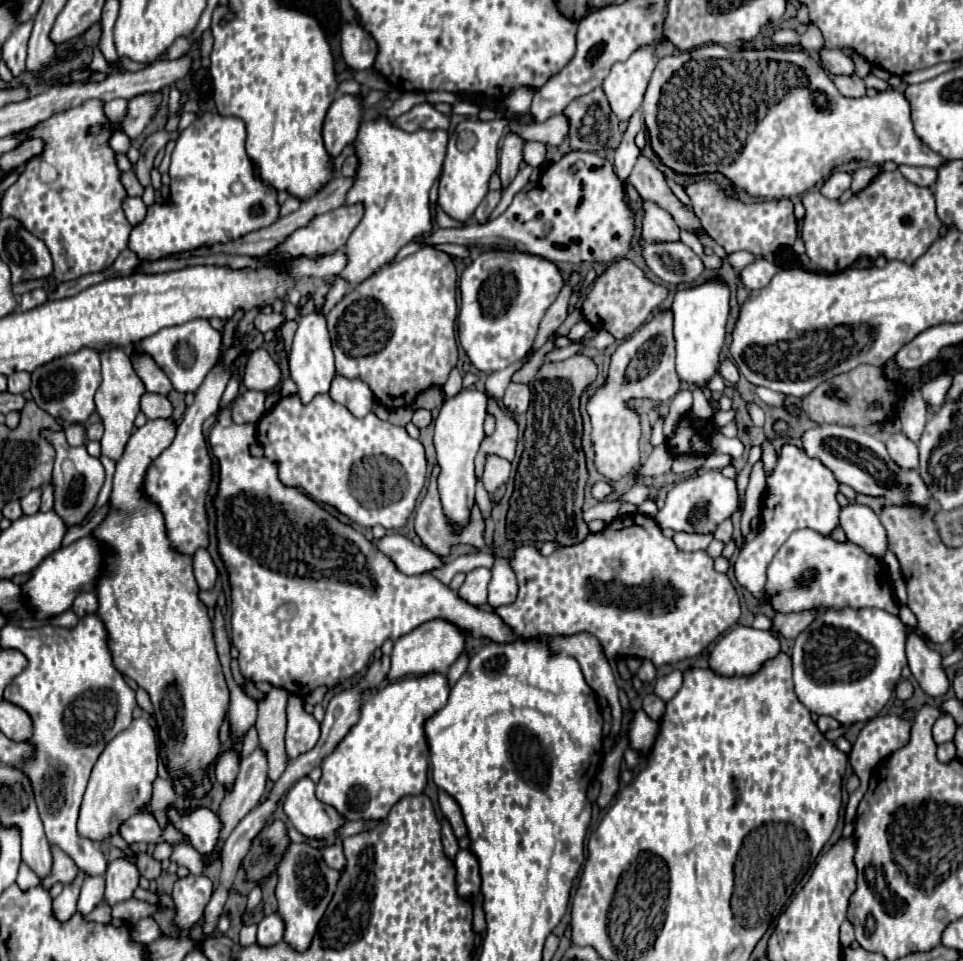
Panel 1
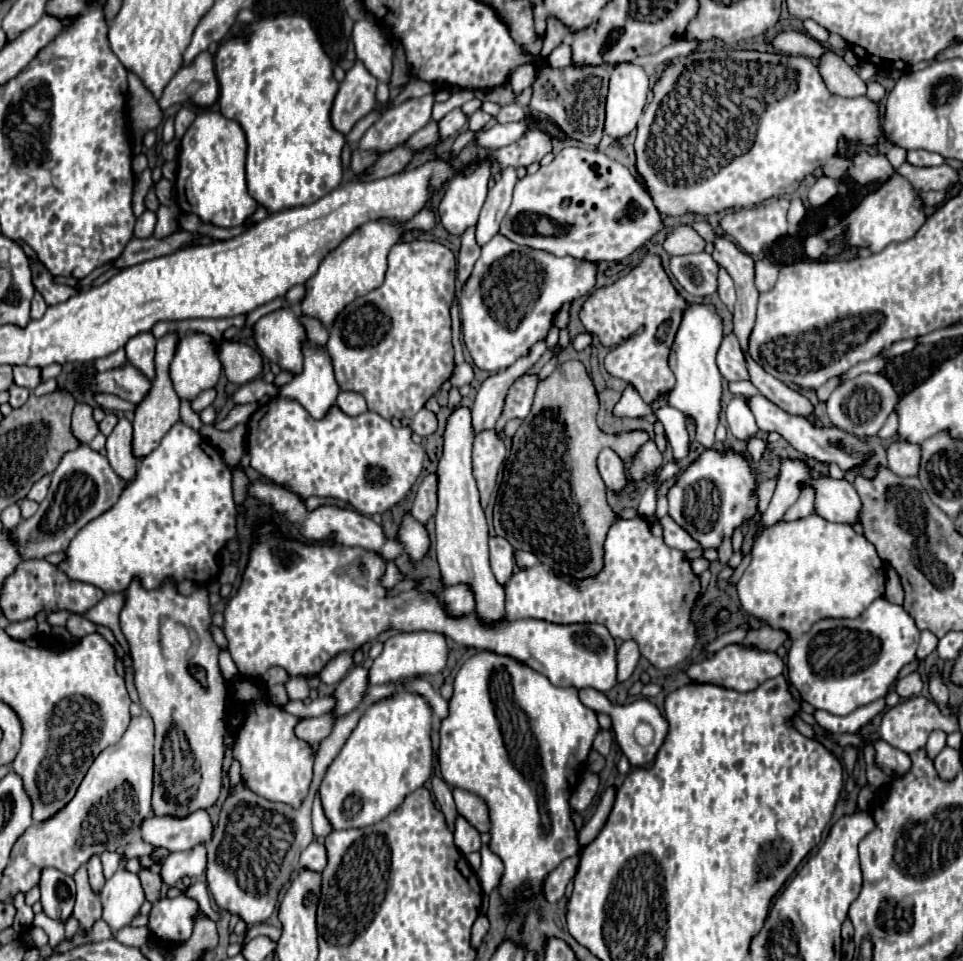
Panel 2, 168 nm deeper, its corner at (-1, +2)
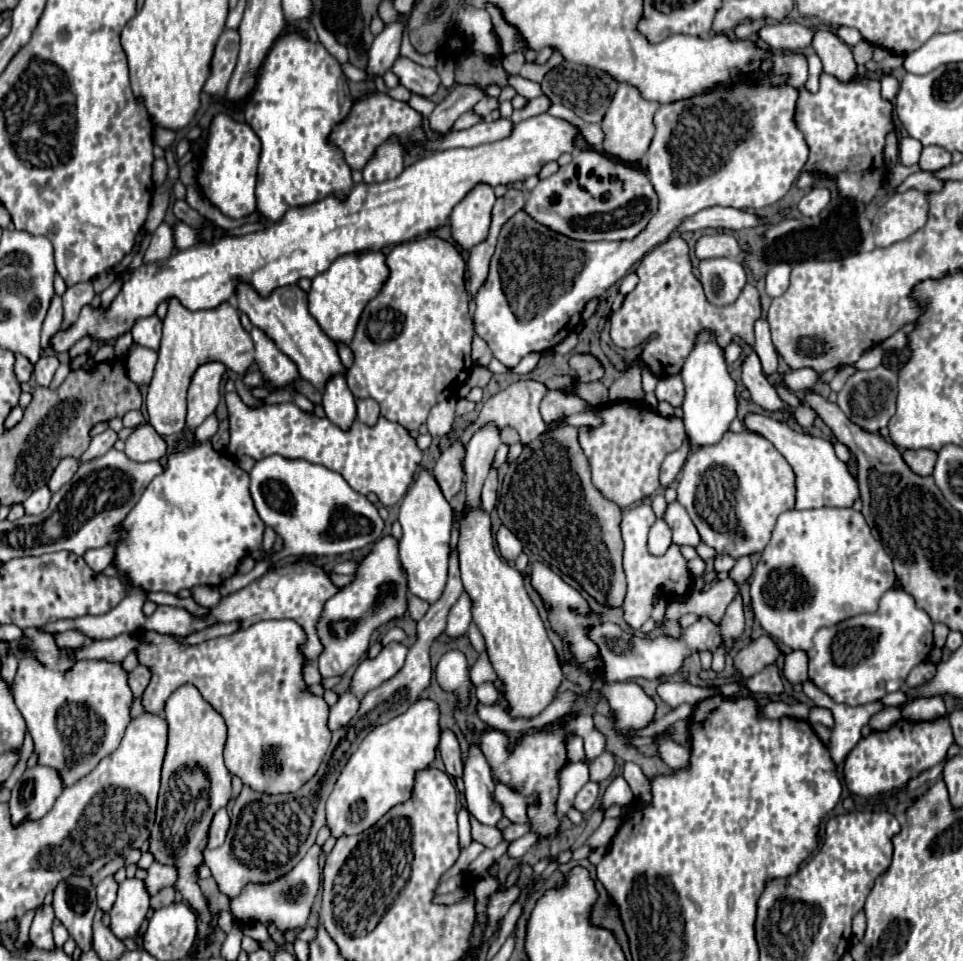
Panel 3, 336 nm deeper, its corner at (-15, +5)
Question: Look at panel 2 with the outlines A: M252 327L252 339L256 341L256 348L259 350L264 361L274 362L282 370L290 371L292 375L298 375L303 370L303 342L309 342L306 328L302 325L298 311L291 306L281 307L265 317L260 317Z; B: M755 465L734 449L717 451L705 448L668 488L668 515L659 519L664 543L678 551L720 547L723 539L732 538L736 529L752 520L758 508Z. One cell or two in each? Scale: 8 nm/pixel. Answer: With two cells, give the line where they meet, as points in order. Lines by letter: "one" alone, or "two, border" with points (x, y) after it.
A: one
B: two, border (668, 514), (685, 530), (700, 547)

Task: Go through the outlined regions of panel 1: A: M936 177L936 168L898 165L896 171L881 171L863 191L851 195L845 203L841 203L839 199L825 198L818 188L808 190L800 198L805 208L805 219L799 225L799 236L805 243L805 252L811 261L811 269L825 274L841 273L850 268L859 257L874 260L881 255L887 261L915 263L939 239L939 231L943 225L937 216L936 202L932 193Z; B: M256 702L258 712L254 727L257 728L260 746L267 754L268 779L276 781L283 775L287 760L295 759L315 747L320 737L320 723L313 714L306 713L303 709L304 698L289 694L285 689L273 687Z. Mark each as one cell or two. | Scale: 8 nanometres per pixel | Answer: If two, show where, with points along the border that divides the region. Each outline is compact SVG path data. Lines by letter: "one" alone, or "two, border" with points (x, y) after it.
A: two, border (898, 169), (911, 182), (931, 188)
B: two, border (289, 694), (286, 703), (286, 723), (283, 737), (285, 754), (288, 759)

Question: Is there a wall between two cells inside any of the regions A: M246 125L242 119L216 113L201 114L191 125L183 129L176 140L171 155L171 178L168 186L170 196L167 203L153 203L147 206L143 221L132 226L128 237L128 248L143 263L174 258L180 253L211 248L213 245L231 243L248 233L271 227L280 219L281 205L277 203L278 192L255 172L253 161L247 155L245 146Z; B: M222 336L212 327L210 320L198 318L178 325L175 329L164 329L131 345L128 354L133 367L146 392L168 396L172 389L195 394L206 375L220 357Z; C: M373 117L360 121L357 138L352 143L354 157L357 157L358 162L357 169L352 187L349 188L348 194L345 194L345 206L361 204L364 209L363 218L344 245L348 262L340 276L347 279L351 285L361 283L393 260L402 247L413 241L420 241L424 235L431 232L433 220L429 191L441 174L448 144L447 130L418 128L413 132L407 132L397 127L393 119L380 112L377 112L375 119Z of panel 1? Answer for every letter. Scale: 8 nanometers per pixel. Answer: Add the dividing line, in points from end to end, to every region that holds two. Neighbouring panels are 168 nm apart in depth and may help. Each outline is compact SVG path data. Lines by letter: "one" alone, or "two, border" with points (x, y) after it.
A: one
B: two, border (130, 356), (135, 353), (146, 354), (166, 375), (173, 388)
C: one

